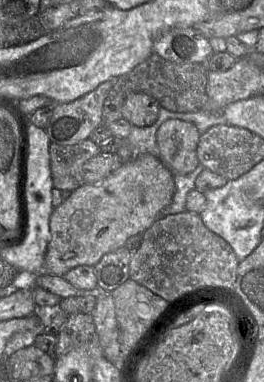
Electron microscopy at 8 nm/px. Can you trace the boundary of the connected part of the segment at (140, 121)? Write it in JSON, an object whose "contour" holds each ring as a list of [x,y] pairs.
{"contour":[[[145,93],[129,94],[122,106],[122,117],[136,127],[147,127],[156,122],[160,105]]]}

